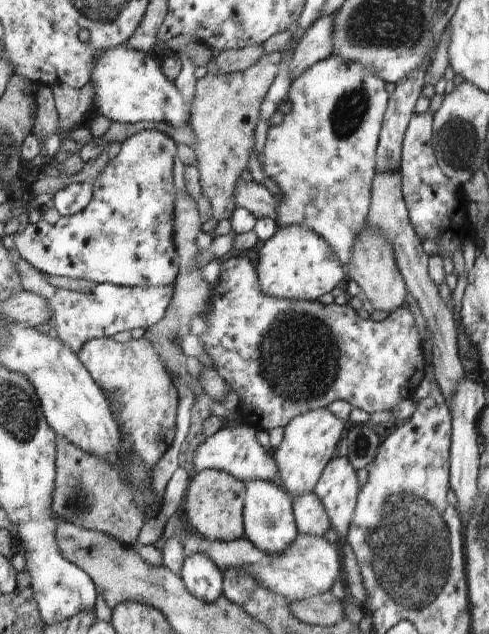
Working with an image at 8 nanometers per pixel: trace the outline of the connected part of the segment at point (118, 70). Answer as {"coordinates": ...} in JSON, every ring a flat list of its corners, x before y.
{"coordinates":[[125,43,117,44,116,47,107,48,106,52,103,52,100,57,97,56,94,61,92,72,90,75,90,81,93,86,93,97,94,104,98,106,98,111,100,115,105,115,113,122,121,122,124,124,134,124,137,121,147,121,147,123,161,123,161,121,166,121,167,123,171,123,173,126,184,127,190,123,190,107,191,103,187,104,186,101,180,96,178,89,175,87,173,81,171,81,163,72,161,65,158,64,154,59,151,53,145,53,144,51,139,51,136,49,128,48]]}

